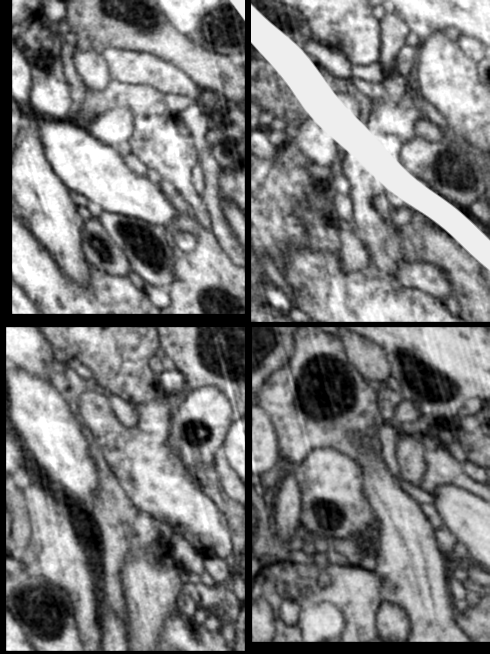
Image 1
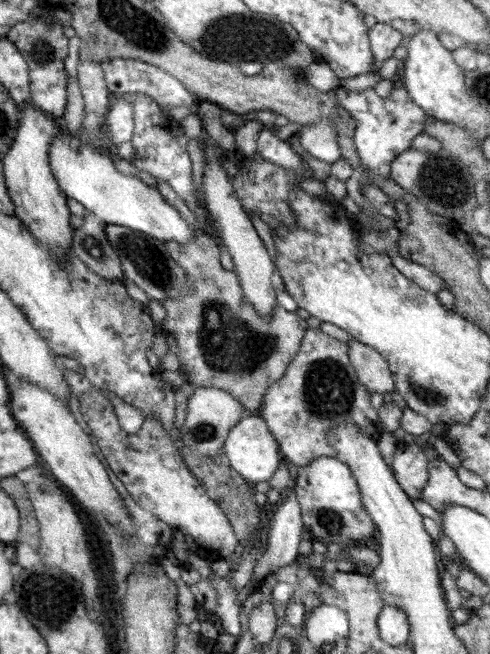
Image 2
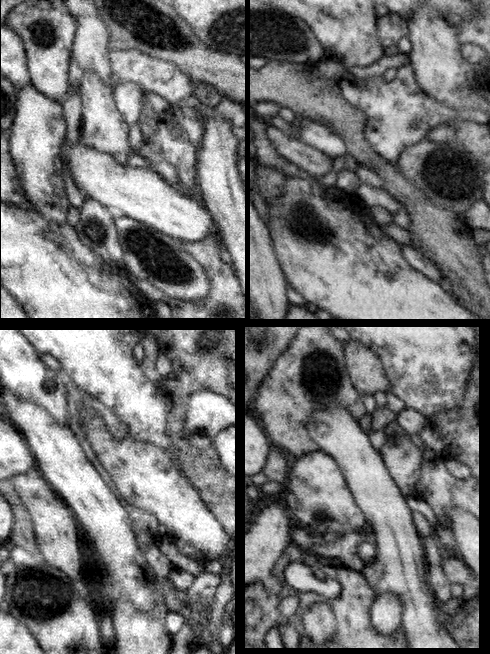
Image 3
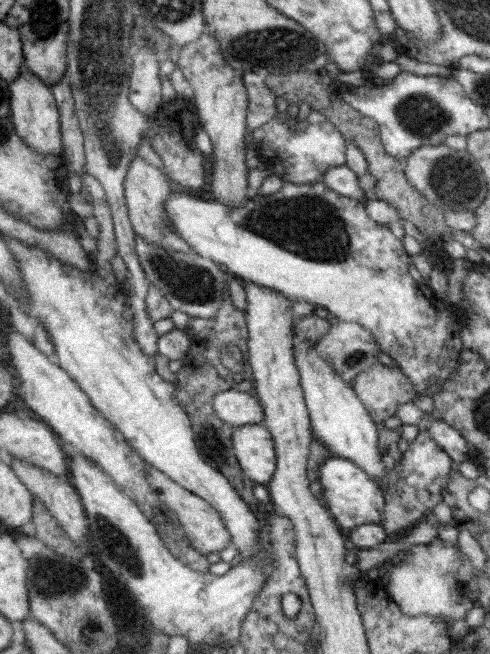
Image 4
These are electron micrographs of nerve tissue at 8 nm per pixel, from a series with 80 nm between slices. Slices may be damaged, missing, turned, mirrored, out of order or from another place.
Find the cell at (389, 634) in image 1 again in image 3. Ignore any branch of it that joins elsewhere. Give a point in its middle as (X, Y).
(387, 615)

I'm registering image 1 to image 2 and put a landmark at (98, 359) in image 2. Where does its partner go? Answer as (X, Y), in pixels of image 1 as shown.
(99, 359)

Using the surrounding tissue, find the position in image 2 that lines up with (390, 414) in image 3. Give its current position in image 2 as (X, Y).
(401, 420)

